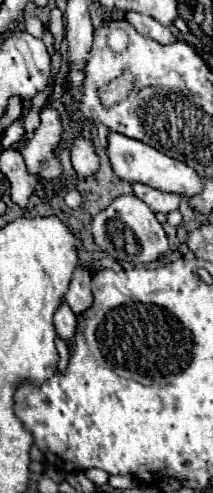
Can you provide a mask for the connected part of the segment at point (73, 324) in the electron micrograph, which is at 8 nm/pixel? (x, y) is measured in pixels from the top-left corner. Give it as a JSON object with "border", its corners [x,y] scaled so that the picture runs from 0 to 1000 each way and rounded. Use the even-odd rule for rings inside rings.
{"border":[[[296,613],[258,637],[258,665],[268,665],[277,686],[333,706],[333,690],[343,690],[352,669],[362,669],[362,645],[333,633],[333,625],[315,621],[315,613]]]}

